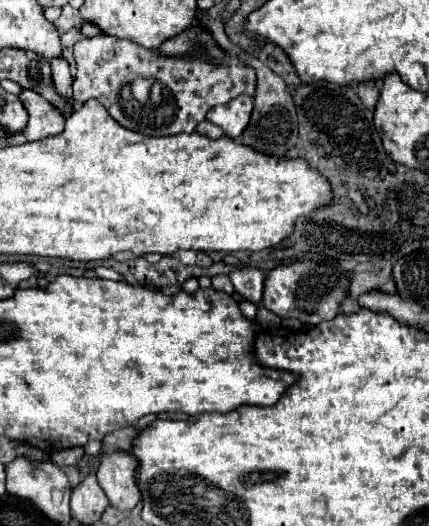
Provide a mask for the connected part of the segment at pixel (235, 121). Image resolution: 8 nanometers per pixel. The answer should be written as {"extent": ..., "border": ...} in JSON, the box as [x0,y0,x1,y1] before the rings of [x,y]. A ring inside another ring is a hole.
{"extent":[206,98,252,138],"border":[[[234,98],[224,106],[216,106],[206,114],[206,120],[220,126],[226,136],[238,138],[240,132],[248,126],[248,116],[252,114],[252,100],[250,98]]]}

